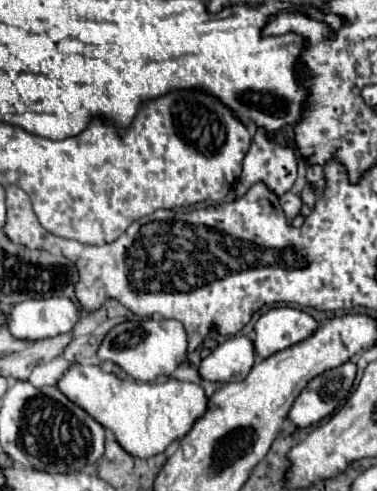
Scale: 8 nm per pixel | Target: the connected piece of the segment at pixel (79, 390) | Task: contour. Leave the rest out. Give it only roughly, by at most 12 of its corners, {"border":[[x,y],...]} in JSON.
{"border":[[94,365],[58,389],[140,459],[206,411],[196,383],[122,381]]}

